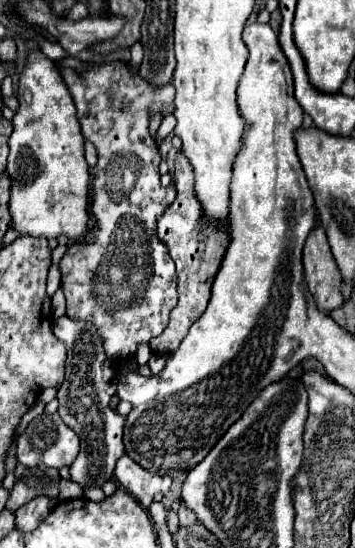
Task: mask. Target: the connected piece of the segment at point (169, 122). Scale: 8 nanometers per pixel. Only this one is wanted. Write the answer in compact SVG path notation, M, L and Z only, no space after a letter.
M165 115L163 123L161 123L159 131L157 131L157 137L165 139L165 137L169 137L173 133L173 129L175 129L175 117L173 115Z

